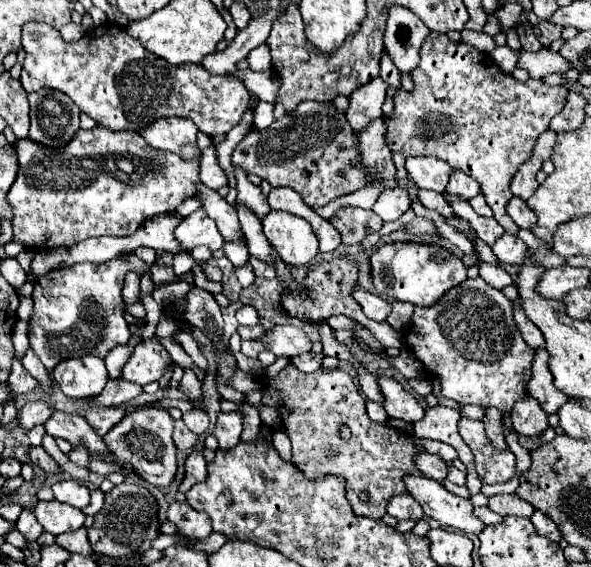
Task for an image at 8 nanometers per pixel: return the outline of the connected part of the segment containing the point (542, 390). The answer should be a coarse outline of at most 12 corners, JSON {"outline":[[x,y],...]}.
{"outline":[[536,350],[526,388],[546,414],[558,412],[568,396],[556,390],[548,350]]}

